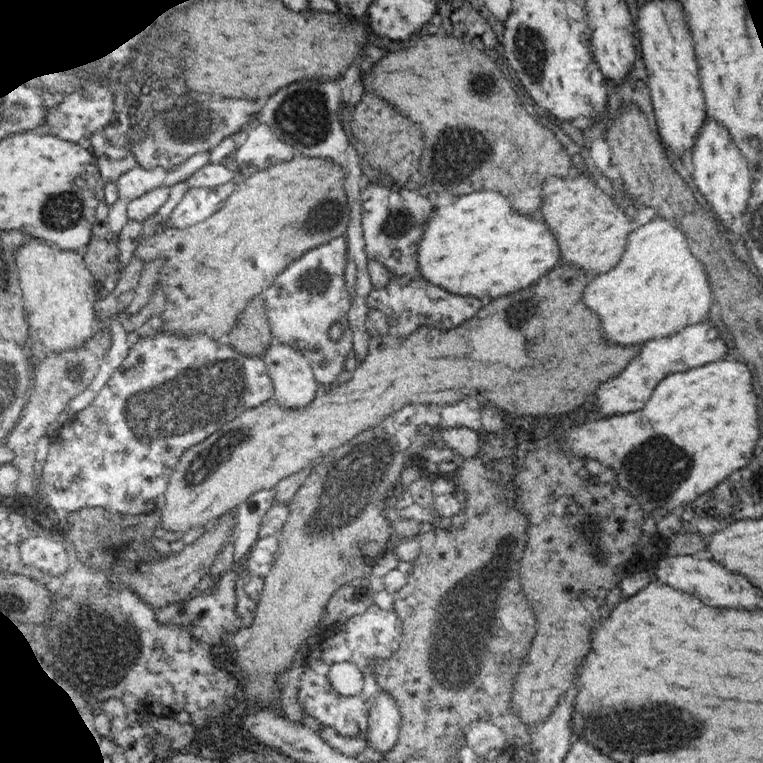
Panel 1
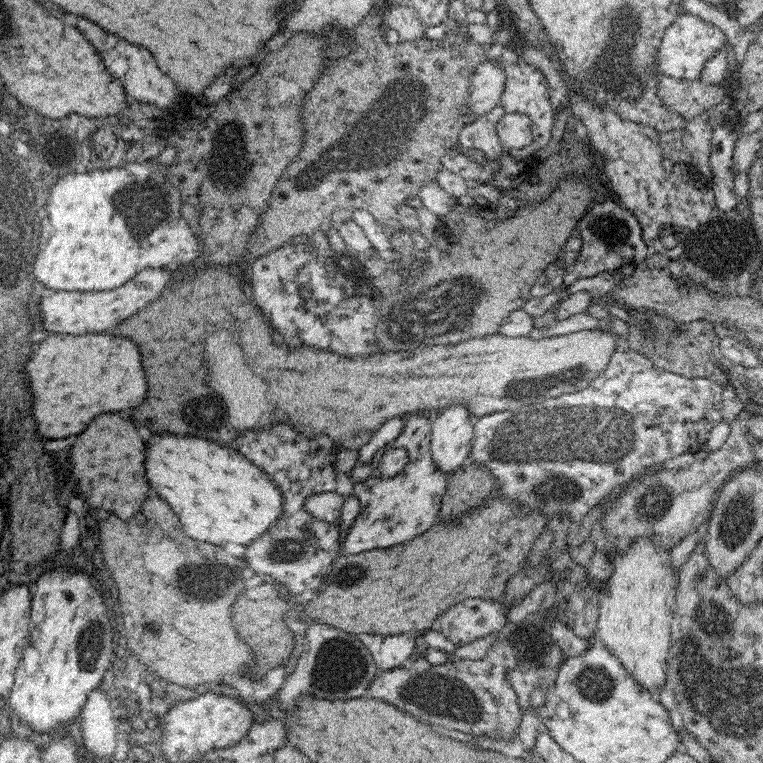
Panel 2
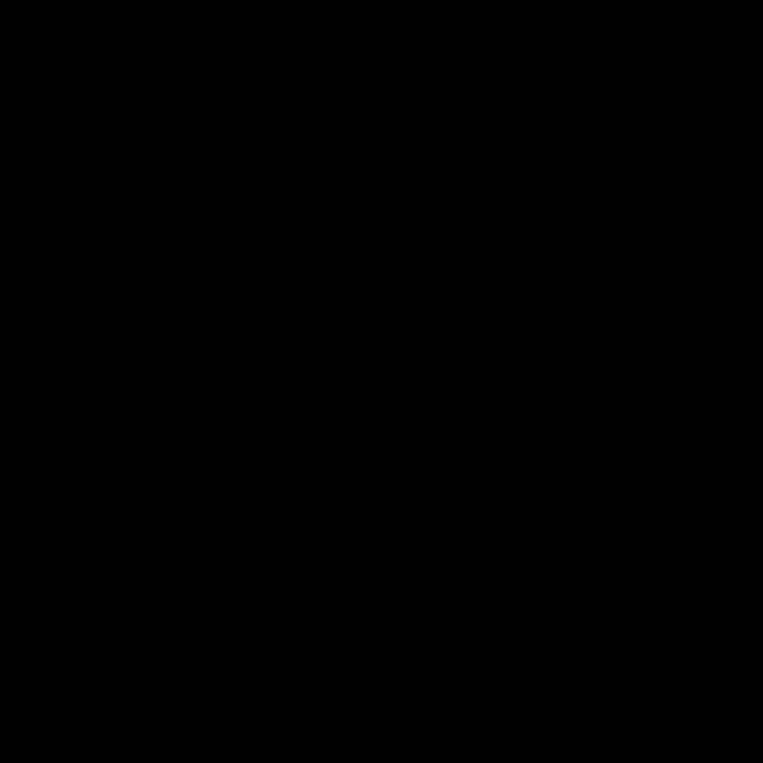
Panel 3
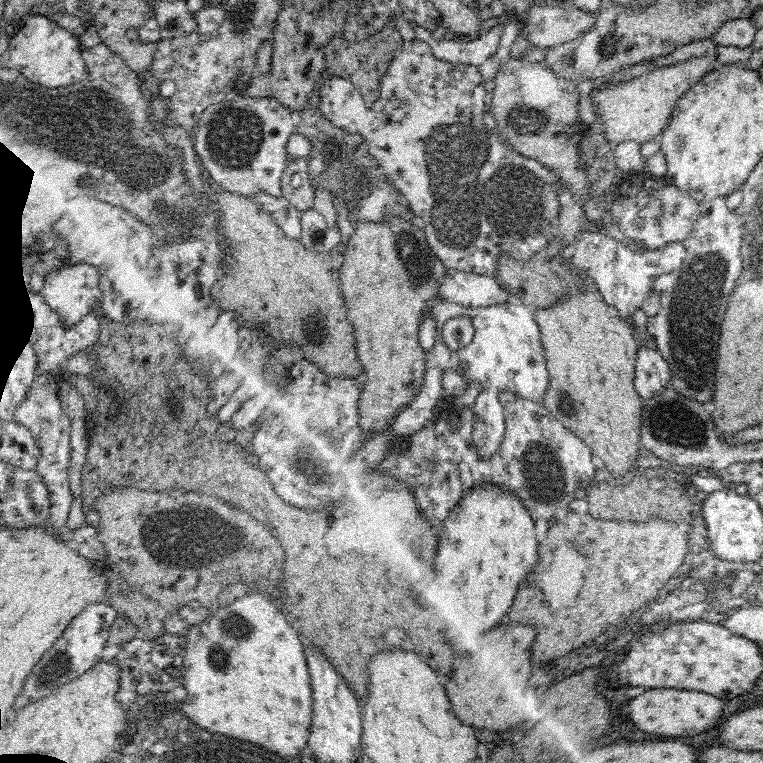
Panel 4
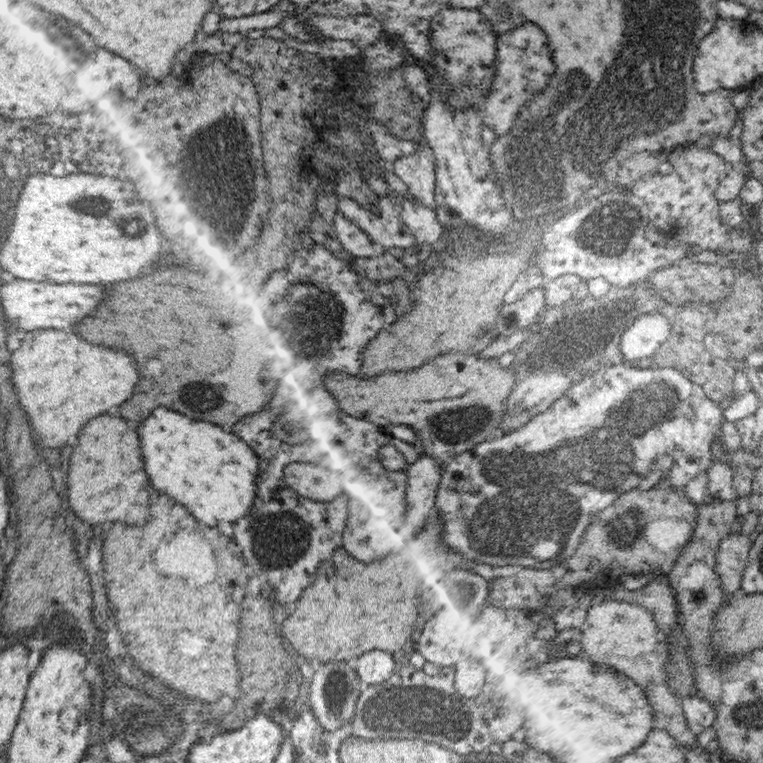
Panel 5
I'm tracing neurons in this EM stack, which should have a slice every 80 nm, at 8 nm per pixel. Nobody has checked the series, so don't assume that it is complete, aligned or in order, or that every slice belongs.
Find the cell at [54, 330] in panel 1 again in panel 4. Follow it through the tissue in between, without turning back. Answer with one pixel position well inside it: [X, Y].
[641, 107]

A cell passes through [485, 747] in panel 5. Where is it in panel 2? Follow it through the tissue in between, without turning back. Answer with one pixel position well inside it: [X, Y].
[473, 697]

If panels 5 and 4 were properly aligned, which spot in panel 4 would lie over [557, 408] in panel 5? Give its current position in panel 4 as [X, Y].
[403, 185]

